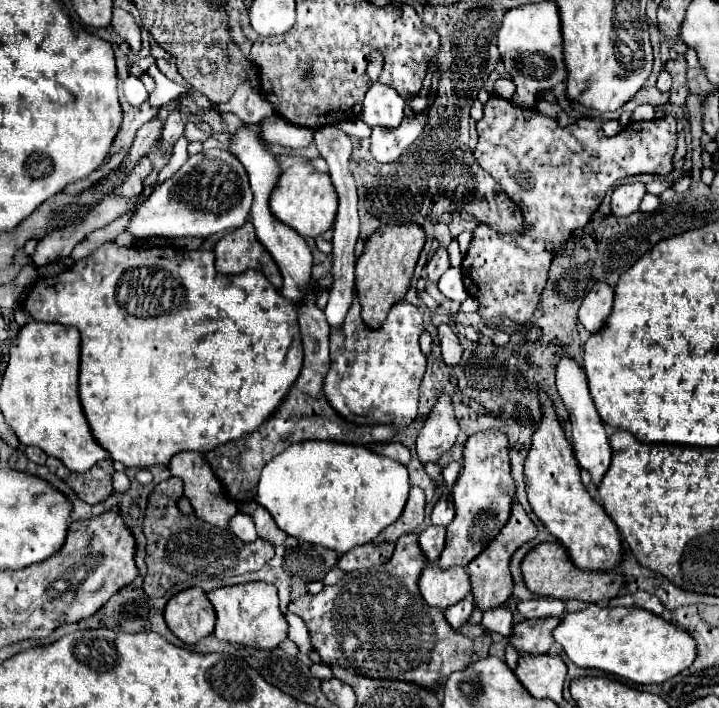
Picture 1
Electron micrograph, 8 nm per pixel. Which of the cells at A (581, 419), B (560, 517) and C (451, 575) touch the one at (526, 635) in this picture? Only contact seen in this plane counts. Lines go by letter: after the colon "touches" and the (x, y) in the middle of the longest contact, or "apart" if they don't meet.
A: apart
B: apart
C: apart

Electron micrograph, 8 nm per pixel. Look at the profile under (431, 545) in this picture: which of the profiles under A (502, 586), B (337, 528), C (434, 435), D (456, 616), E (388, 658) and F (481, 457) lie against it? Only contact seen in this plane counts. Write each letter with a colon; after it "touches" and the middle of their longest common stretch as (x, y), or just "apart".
A: apart
B: apart
C: apart
D: apart
E: touches (421, 550)
F: touches (444, 544)

